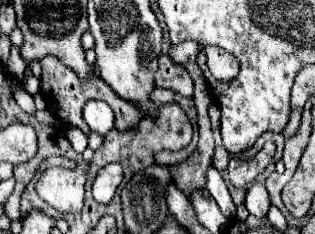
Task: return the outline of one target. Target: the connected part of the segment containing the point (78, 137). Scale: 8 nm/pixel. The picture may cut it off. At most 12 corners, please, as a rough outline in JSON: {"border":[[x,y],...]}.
{"border":[[76,127],[66,129],[70,145],[82,153],[86,145],[86,135]]}

